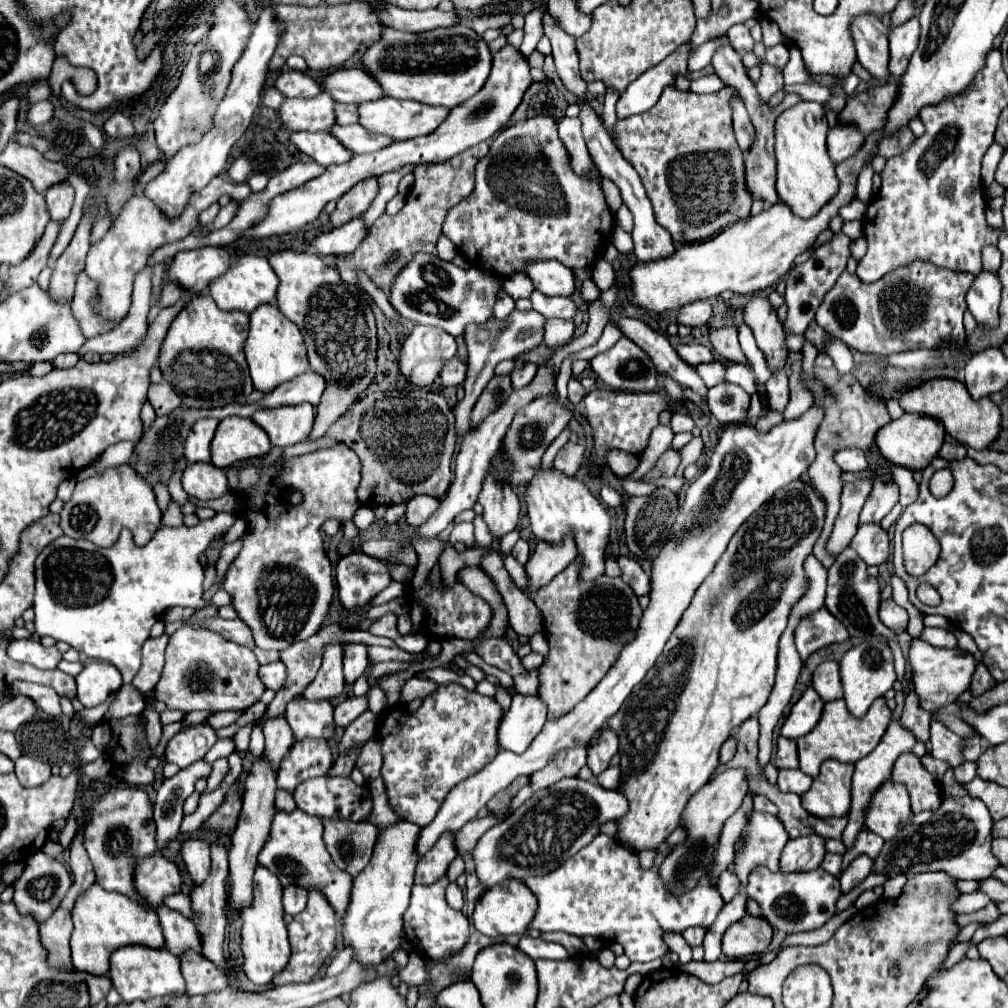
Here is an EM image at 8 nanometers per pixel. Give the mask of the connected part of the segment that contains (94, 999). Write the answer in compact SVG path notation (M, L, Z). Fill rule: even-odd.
M87 974L87 986L89 986L89 996L91 996L91 1006L95 1006L99 1000L103 1000L107 996L113 982L111 982L109 976L91 976L91 974Z

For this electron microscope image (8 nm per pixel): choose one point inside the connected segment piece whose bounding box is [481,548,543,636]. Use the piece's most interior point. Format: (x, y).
(525, 617)

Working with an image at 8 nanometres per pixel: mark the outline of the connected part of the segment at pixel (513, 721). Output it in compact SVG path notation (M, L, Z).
M515 694L509 712L499 726L501 750L523 752L547 722L547 706L537 696Z

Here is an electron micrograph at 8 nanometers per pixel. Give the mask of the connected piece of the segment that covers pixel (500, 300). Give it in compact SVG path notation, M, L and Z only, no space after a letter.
M499 288L497 300L495 300L495 318L505 320L513 310L515 310L515 302L513 302L513 298L511 298L503 288Z

